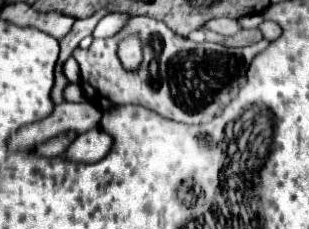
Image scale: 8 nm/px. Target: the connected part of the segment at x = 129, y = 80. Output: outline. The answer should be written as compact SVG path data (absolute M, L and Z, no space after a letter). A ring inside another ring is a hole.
M134 16L134 18L130 18L130 20L126 22L124 30L120 30L118 34L114 34L114 36L110 36L110 38L106 38L106 40L94 40L88 50L76 48L76 50L72 52L72 56L76 58L76 62L78 62L80 68L82 68L82 90L84 90L84 94L86 94L86 100L90 100L90 102L92 102L94 106L98 106L98 108L100 108L102 104L106 104L106 100L108 100L110 104L114 104L114 106L120 106L120 104L140 104L140 106L144 106L144 108L148 108L148 110L152 110L152 112L156 112L156 114L160 114L160 116L164 116L164 118L170 118L170 120L182 122L182 124L202 124L202 122L210 122L210 120L216 116L216 112L220 110L220 104L222 104L222 102L218 100L218 98L220 98L220 92L222 92L224 88L228 88L230 82L234 82L236 78L244 78L244 76L246 76L246 70L248 70L248 66L250 66L250 62L252 62L252 58L254 58L256 54L260 54L262 50L266 50L266 46L270 44L270 40L262 40L262 42L252 44L252 46L246 46L246 48L226 48L226 46L214 44L214 42L198 44L198 42L192 42L192 40L188 40L188 38L182 38L182 36L174 34L164 22L160 22L160 20L156 20L156 18L150 18L150 16ZM118 34L120 34L120 36L140 34L140 36L142 36L142 42L144 42L144 62L140 64L140 68L138 68L136 72L126 72L126 70L120 66L120 60L118 60L118 56L116 56L116 38L118 38Z

